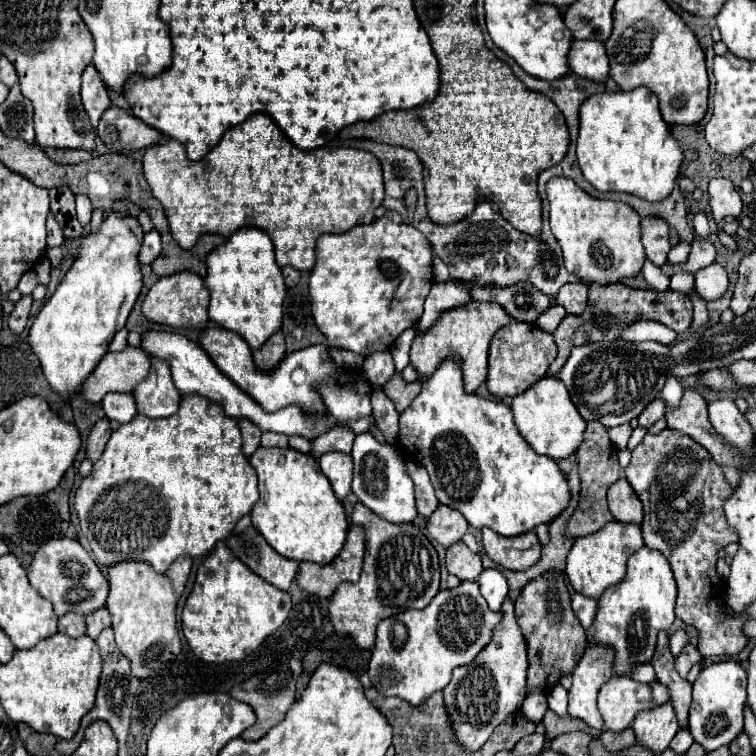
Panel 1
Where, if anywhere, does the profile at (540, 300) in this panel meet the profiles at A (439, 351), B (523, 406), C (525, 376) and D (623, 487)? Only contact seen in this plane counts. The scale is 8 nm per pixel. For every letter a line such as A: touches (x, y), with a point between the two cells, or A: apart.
A: touches (496, 304)
B: apart
C: touches (525, 321)
D: apart

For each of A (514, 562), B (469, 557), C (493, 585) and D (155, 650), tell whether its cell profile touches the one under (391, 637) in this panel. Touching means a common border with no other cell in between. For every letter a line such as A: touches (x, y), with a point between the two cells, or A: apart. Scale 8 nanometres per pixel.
A: apart
B: touches (468, 580)
C: touches (484, 599)
D: apart

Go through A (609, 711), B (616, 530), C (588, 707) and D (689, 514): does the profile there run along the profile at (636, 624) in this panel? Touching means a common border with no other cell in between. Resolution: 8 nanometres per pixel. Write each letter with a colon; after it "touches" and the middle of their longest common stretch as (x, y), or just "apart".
A: touches (620, 674)
B: touches (625, 574)
C: touches (607, 645)
D: touches (671, 571)

